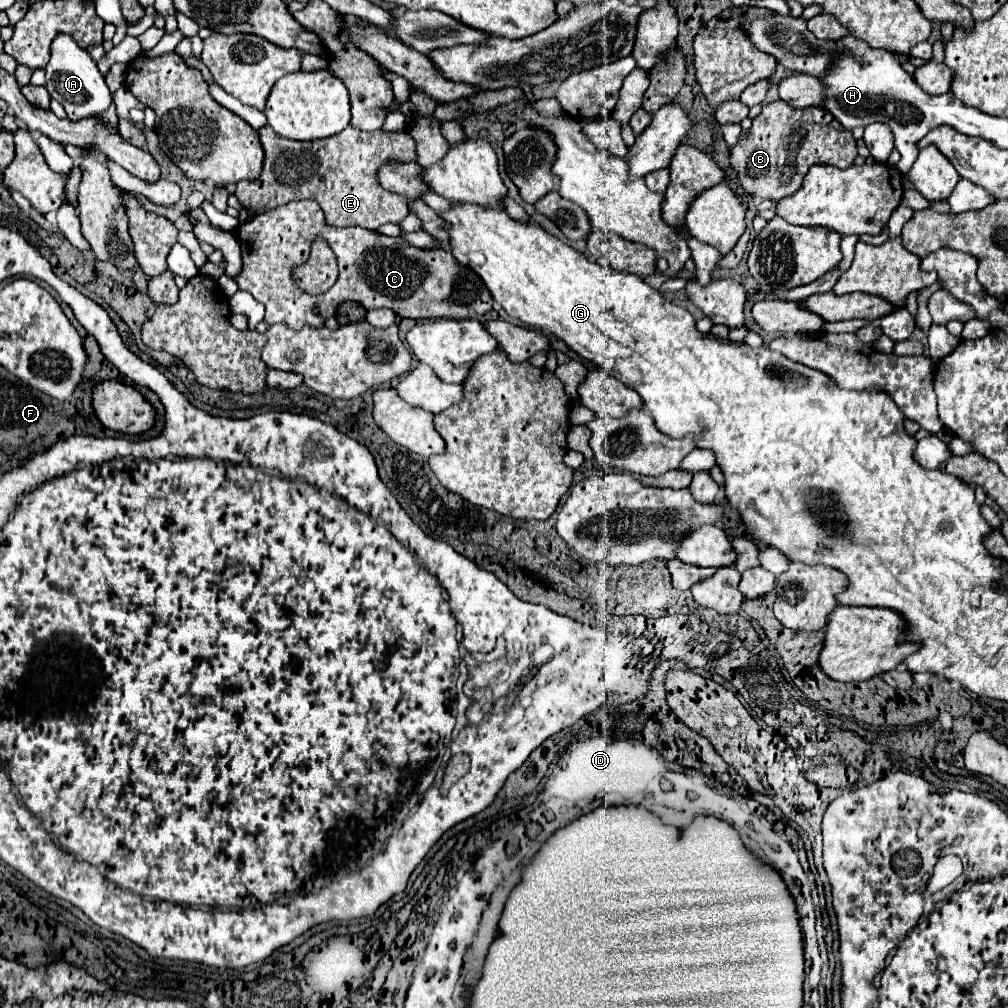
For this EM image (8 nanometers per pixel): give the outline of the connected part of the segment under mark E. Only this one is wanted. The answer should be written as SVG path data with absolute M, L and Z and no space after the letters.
M271 126L261 128L261 146L265 152L259 180L241 180L235 186L239 204L253 214L267 212L291 200L315 200L325 212L329 226L361 226L375 230L387 222L401 222L409 210L405 196L387 192L379 186L375 174L387 160L415 160L415 142L407 130L401 132L361 132L347 126L339 136L297 142L281 138Z

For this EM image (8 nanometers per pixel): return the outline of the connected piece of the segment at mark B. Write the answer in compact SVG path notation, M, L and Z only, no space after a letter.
M777 100L763 106L761 116L753 120L751 130L741 134L737 146L731 150L731 166L735 168L739 186L745 192L779 202L801 188L801 182L813 164L849 168L855 156L857 148L851 132L819 122L807 122L803 118L803 110Z

